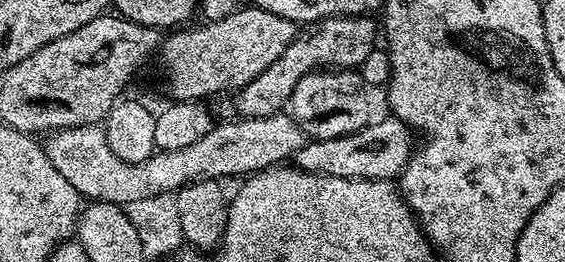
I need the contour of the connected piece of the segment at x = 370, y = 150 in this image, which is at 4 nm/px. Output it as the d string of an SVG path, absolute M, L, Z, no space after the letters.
M373 118L362 129L342 137L308 139L304 147L295 153L295 166L315 175L333 175L347 179L395 180L408 164L408 158L412 156L414 131L413 128L407 127L401 119L387 118Z

